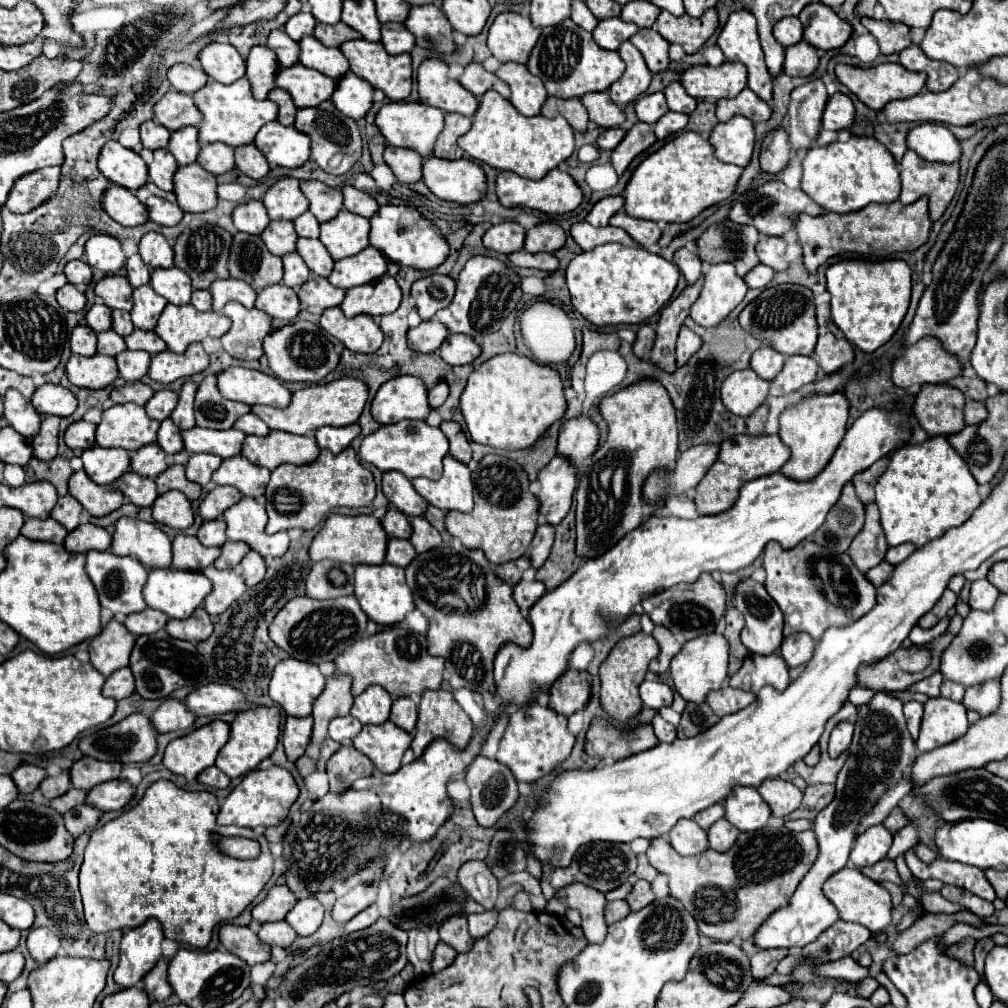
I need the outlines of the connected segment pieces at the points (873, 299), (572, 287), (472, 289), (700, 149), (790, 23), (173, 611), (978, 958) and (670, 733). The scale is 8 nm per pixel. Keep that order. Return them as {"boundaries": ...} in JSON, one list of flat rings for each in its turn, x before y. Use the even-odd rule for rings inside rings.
{"boundaries":[[[843,259,827,269,827,291,831,293,831,319,847,341,865,353,873,353,899,329,911,299,911,269,903,259,863,261]],[[599,245,579,253,567,267,567,287,573,307,593,325,633,325,655,315,673,295,679,279,677,265,643,247]],[[477,255,471,257,463,267,463,271,459,273,455,297,449,307,437,313,437,319,449,329,449,333,465,333,469,337,477,337,479,333,481,339,483,335,497,331,503,319,517,307,519,301,521,301,521,289,519,289,519,275,515,273,515,269,511,269,505,261]],[[683,131,675,139,667,141,659,151,647,155,633,171,623,191,625,213,651,221,689,221,705,207,731,197,741,171,741,167,715,159,711,143,703,135]],[[783,17,781,21,775,23,773,35,783,47,789,47,803,39,803,25,799,25,797,17]],[[173,567,151,569,143,587,147,607,163,611,173,619,187,619,211,593,211,581,201,571,179,571]],[[981,939,981,941,977,941,977,945,975,945,975,971,983,977,983,961,985,961,985,957,987,957,987,953,991,951,995,947,995,943,991,941,991,939]],[[655,715,653,721,651,721,653,729,655,729,655,735,659,741,665,741,665,743,671,743,677,735,675,735,675,727,671,723,667,723,661,715]]]}

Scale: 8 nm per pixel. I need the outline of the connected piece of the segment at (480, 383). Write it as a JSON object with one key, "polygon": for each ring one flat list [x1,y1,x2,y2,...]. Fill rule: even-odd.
{"polygon":[[495,355,469,375,461,395,461,413,475,443,497,449,523,449,533,445,553,421,563,417,563,383,555,369,539,365,525,355]]}

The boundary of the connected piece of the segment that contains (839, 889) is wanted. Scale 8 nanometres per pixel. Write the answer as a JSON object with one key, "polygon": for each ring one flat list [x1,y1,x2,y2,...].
{"polygon":[[845,867,845,869,837,871,835,875,831,875,827,879,827,883,823,885,823,891,825,891,827,899,837,907,839,919,859,923,859,925,867,927,871,933,885,931,891,925,891,909,893,909,893,905,891,905,889,891,883,885,869,879,867,875,863,875,859,869]]}

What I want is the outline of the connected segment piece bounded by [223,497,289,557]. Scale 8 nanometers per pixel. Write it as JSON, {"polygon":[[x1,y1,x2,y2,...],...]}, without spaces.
{"polygon":[[243,497,239,503,229,507,223,513,227,521,227,539,243,541,261,557,281,557,289,549,287,531,279,531,275,535,265,533,267,511,253,497]]}

